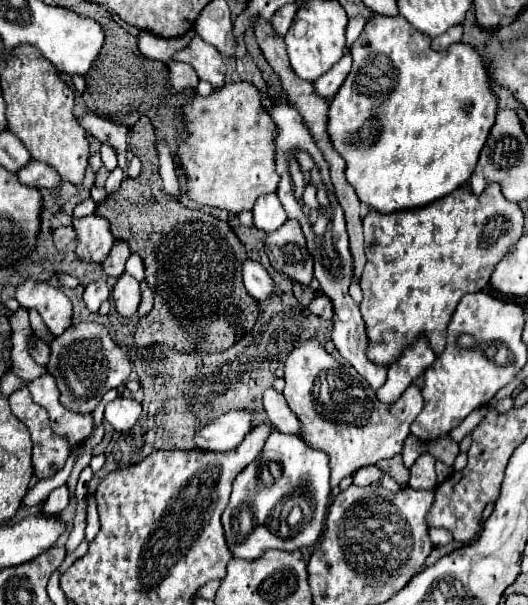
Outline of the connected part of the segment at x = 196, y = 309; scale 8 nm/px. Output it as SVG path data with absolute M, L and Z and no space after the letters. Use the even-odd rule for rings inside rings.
M140 116L130 130L130 150L142 160L142 172L134 180L124 178L120 188L96 206L94 214L106 218L114 238L128 242L130 250L142 258L148 286L154 292L148 340L136 340L136 344L142 348L166 344L182 348L186 354L220 352L242 338L258 318L258 304L242 284L242 264L248 254L228 222L190 210L164 192L154 142L150 118Z

